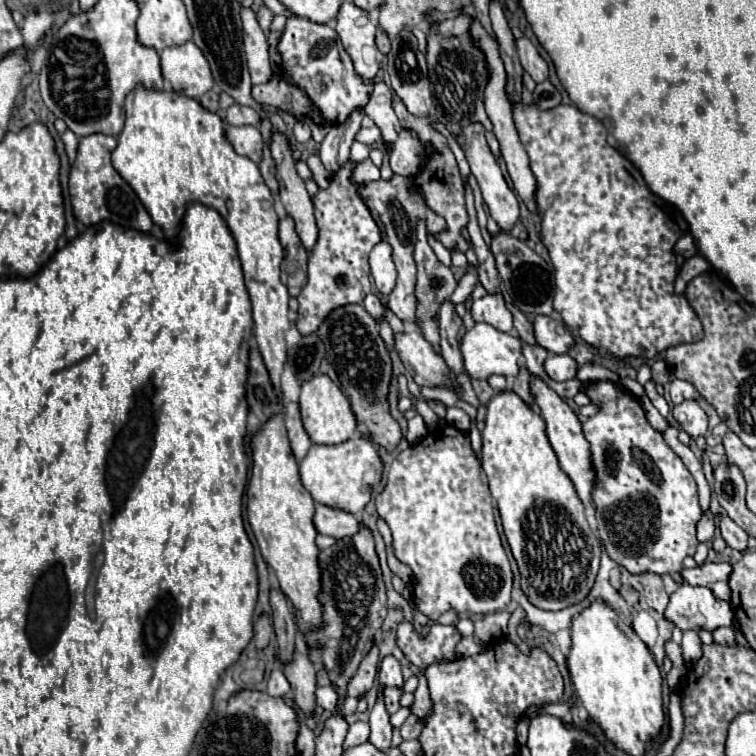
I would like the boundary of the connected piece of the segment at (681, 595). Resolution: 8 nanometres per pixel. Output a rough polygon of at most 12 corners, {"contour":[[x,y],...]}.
{"contour":[[681,584],[665,618],[677,628],[731,626],[733,608],[707,586]]}

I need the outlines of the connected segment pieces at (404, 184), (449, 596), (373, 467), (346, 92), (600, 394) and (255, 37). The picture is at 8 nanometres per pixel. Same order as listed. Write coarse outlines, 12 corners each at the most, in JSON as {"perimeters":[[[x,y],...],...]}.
{"perimeters":[[[413,178],[361,184],[399,278],[387,306],[417,324],[415,222],[429,212]],[[451,424],[375,504],[413,604],[491,614],[513,572],[489,480]],[[369,434],[313,444],[299,462],[315,502],[359,514],[381,482]],[[289,18],[279,40],[289,82],[329,122],[367,106],[331,24]],[[613,382],[585,392],[609,556],[667,576],[699,544],[683,460]],[[251,8],[241,10],[253,84],[271,78],[267,36]]]}

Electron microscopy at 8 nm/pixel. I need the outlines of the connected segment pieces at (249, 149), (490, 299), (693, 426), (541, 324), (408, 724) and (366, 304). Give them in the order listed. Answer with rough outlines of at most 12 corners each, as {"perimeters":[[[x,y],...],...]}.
{"perimeters":[[[227,126],[237,154],[261,162],[263,138],[255,126]],[[501,292],[475,300],[475,322],[487,322],[501,332],[513,330]],[[695,400],[673,406],[691,438],[707,432],[707,414]],[[537,316],[537,344],[553,354],[565,354],[575,344],[561,320]],[[411,714],[401,726],[403,740],[415,740],[423,720]],[[367,294],[363,308],[375,318],[385,320],[385,304],[375,294]]]}

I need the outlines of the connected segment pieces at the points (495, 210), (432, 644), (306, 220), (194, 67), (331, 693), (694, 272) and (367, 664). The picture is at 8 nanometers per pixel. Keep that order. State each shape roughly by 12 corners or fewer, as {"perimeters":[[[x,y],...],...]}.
{"perimeters":[[[469,124],[455,138],[501,230],[519,218],[485,128]],[[399,624],[397,644],[405,658],[427,668],[441,656],[453,660],[459,634],[431,626],[423,640],[415,626]],[[273,128],[279,200],[303,246],[317,242],[311,196],[295,170],[291,138]],[[195,42],[161,52],[163,78],[201,98],[213,88],[207,58]],[[333,686],[317,688],[317,704],[325,710],[339,706],[339,694]],[[701,254],[681,266],[675,292],[683,294],[695,276],[709,268]],[[379,644],[361,660],[347,684],[347,696],[361,696],[373,686]]]}

